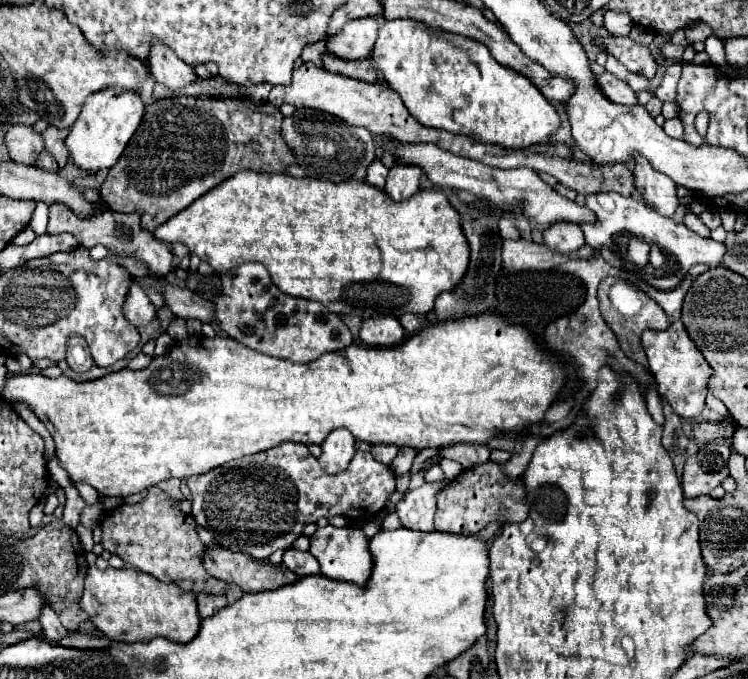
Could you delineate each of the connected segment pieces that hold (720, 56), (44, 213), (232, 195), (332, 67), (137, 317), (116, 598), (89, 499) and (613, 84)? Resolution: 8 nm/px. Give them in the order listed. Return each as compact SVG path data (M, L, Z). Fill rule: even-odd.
M710 36L710 38L706 38L704 44L706 44L706 52L708 52L708 56L710 56L710 62L712 62L714 66L724 66L724 68L728 68L726 60L724 60L724 44L722 44L722 40L716 38L716 36Z
M38 202L36 210L32 214L32 220L30 220L30 228L36 234L44 234L46 232L46 224L48 224L48 206L44 202Z
M254 170L236 172L232 178L224 180L216 188L208 190L200 200L194 200L188 208L184 208L182 212L174 214L168 222L158 226L154 230L154 236L156 236L156 240L166 242L166 244L184 244L184 246L188 246L190 254L196 254L202 262L208 262L218 274L224 274L224 272L228 272L228 270L232 270L232 268L236 268L240 264L246 264L246 262L260 262L260 264L266 266L272 282L284 294L322 302L334 314L354 314L354 316L360 316L360 318L380 316L380 314L388 314L388 316L398 318L398 316L402 316L406 312L428 314L434 308L436 296L440 292L444 292L444 290L452 290L460 282L460 278L466 272L468 260L470 260L468 242L466 242L466 238L464 238L464 234L460 230L460 216L448 204L446 196L442 192L420 190L412 198L402 200L402 202L396 204L382 190L376 190L368 182L356 182L356 180L350 179L348 182L334 183L317 178L294 178L294 176L288 176L288 174L260 174L260 172L254 172Z
M324 54L324 68L328 72L336 72L336 74L344 74L348 78L356 78L362 82L376 82L376 68L370 64L370 60L340 60L334 58L332 54Z
M132 284L130 294L122 306L122 312L124 312L124 318L136 328L148 326L152 320L156 320L154 304L148 300L146 292L138 284Z
M106 568L86 576L80 608L90 616L90 622L114 642L146 642L154 636L166 636L172 642L190 642L200 628L196 596L178 586L168 586L152 574L134 568Z
M76 484L76 488L80 490L80 494L86 500L86 504L98 504L100 502L100 494L92 486L88 486L88 484Z
M604 72L598 76L600 78L600 86L602 86L602 92L616 104L626 104L626 106L634 106L638 104L638 98L636 98L636 92L624 82L624 80L618 80L614 74L610 72Z

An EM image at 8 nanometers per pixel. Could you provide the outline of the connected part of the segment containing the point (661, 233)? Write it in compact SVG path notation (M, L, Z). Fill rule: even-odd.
M598 192L598 194L586 196L584 204L598 216L596 224L584 224L582 226L586 244L592 246L594 250L608 248L610 252L614 252L616 256L620 256L624 260L626 270L638 274L642 280L646 280L650 286L654 286L658 290L676 288L694 264L720 266L720 258L724 258L724 254L728 252L726 242L716 242L712 238L702 238L696 232L688 230L684 224L676 224L672 218L664 218L664 216L656 214L650 206L646 206L642 200L636 200L632 196L624 198L616 192ZM628 234L638 236L638 238L646 240L652 246L650 262L644 268L638 268L636 264L628 262L622 256L622 250L624 250L622 238L628 236Z

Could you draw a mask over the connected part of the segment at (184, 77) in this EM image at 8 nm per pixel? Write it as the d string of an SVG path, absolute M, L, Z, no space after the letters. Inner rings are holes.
M160 42L152 44L152 50L148 54L148 68L156 82L172 90L180 90L198 82L194 68L180 60L168 46L162 46Z

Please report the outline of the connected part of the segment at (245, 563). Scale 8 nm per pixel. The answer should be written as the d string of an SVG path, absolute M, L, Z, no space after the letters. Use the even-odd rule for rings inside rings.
M208 548L204 554L204 568L210 576L232 582L244 592L264 592L288 586L298 580L296 574L268 560L254 560L248 554L232 552L226 548Z

